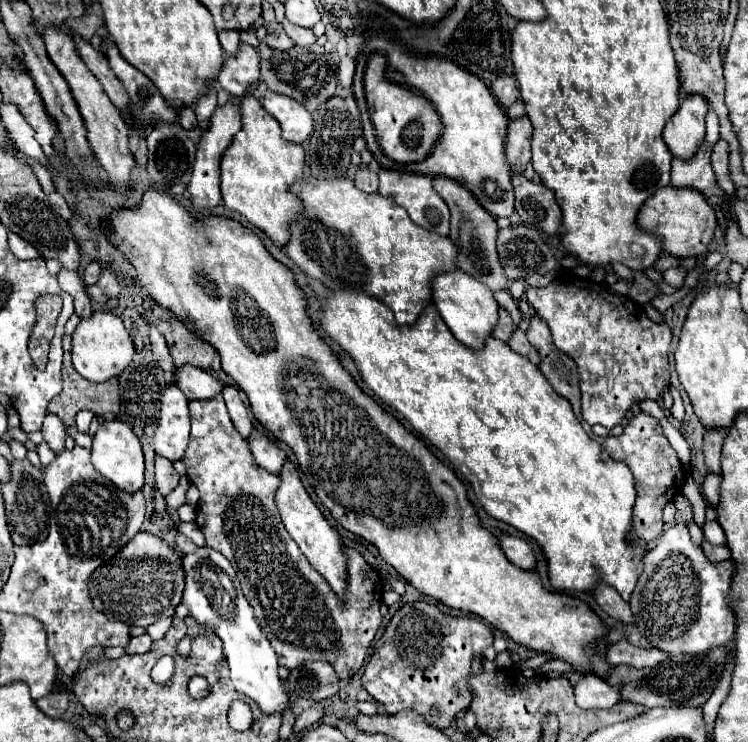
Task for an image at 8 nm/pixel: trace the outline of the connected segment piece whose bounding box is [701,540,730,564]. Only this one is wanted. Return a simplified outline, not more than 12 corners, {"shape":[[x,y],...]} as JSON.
{"shape":[[704,540],[701,547],[714,564],[730,558],[727,546],[713,546]]}

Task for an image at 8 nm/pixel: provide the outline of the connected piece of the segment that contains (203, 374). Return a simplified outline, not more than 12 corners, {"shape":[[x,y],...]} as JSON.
{"shape":[[176,368],[188,400],[212,398],[224,388],[206,370]]}

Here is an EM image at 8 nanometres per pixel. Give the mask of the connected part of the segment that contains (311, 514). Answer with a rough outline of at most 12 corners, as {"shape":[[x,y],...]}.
{"shape":[[290,460],[276,506],[286,532],[336,594],[346,590],[340,536]]}

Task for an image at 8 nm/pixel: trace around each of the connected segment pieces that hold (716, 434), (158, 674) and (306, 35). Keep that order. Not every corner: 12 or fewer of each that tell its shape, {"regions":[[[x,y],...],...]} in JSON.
{"regions":[[[706,428],[704,456],[710,472],[720,472],[724,428]],[[160,658],[151,677],[158,684],[166,684],[175,670],[174,659]],[[286,18],[282,20],[284,32],[298,44],[314,44],[314,34],[300,28]]]}

